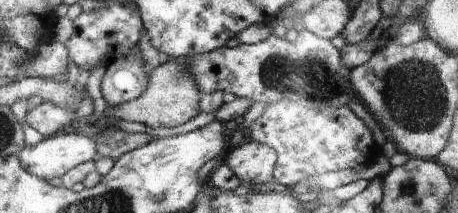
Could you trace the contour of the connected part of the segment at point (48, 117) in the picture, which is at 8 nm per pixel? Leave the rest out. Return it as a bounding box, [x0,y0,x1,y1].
[26,101,77,138]

